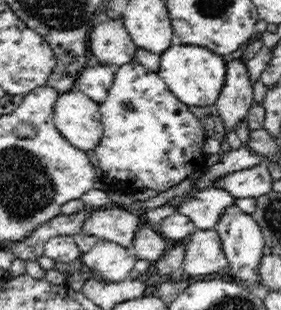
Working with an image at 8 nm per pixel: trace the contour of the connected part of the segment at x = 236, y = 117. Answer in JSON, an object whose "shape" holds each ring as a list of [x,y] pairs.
{"shape":[[[237,59],[228,62],[226,81],[216,102],[227,133],[236,132],[237,126],[246,120],[253,103],[253,83],[247,75],[245,63]]]}

